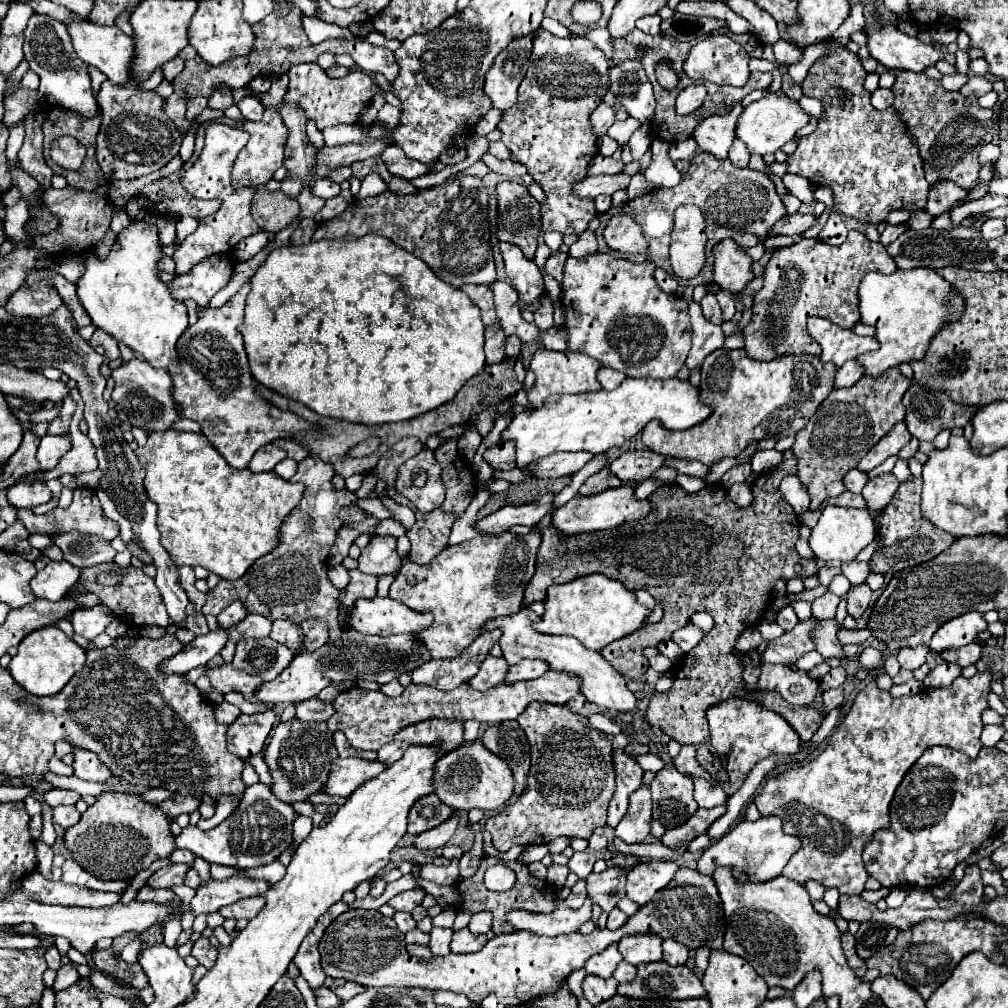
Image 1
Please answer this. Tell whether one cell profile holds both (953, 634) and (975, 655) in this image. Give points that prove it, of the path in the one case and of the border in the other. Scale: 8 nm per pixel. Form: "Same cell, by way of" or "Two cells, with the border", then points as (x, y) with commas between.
Two cells, with the border (940, 656), (945, 652), (951, 652), (954, 649), (965, 648), (966, 645), (973, 644), (973, 642), (979, 642)

